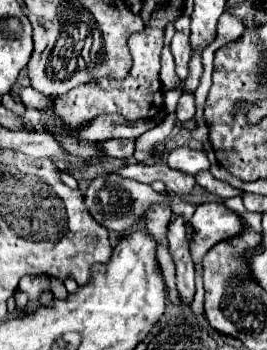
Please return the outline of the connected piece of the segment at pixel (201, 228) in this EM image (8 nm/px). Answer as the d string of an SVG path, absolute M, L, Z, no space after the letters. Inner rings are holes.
M214 201L214 203L198 205L190 219L190 225L194 227L194 235L190 239L190 253L195 264L196 284L196 293L191 307L194 313L199 314L204 311L202 260L206 251L220 241L228 241L244 233L246 223L238 213L230 211L224 203Z

